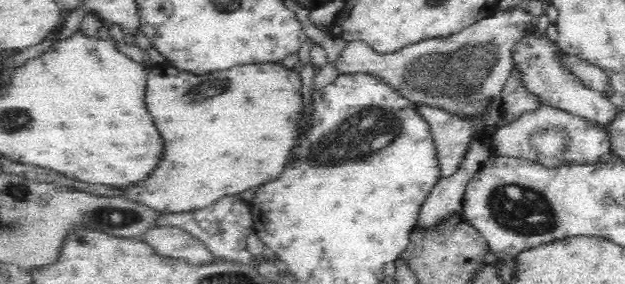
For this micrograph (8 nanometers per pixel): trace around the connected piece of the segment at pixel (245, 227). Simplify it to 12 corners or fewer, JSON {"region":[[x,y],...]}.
{"region":[[224,196],[201,210],[160,213],[217,261],[255,265],[249,206]]}

